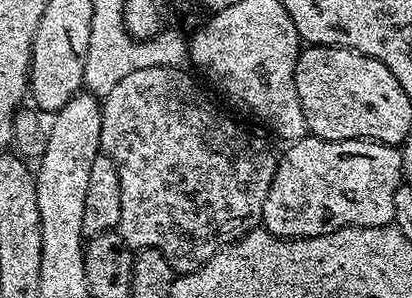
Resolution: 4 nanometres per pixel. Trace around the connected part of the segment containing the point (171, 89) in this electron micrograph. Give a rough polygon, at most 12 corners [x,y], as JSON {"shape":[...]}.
{"shape":[[181,67],[101,99],[119,233],[177,273],[261,227],[279,158]]}

